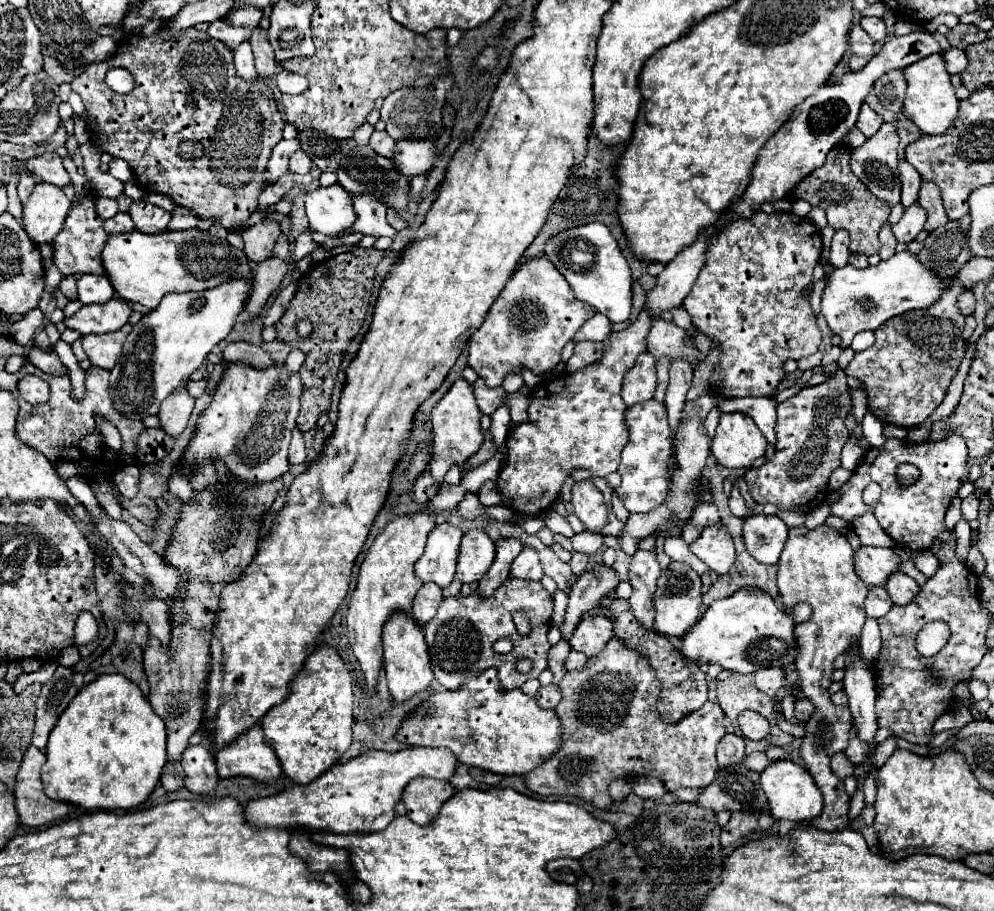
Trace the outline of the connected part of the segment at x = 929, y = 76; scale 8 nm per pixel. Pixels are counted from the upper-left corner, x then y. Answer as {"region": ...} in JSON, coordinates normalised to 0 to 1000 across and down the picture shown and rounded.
{"region":[[[938,59],[928,64],[926,68],[909,75],[909,83],[913,88],[913,99],[909,108],[909,125],[928,143],[928,147],[950,147],[958,134],[962,132],[966,110],[962,108],[962,99],[956,90],[956,81],[950,72],[948,59]]]}

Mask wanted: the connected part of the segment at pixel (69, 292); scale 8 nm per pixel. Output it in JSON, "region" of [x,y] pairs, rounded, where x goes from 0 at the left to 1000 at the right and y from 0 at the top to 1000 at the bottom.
{"region":[[[64,303],[58,316],[68,329],[76,329],[76,303]]]}

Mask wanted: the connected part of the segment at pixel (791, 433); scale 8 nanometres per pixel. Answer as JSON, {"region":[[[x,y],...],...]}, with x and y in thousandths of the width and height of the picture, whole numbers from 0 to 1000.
{"region":[[[847,404],[823,424],[811,424],[783,443],[781,498],[765,514],[751,518],[751,531],[763,553],[777,551],[783,560],[817,562],[831,551],[833,523],[845,512],[845,496],[853,485],[849,459],[857,450],[857,435]]]}

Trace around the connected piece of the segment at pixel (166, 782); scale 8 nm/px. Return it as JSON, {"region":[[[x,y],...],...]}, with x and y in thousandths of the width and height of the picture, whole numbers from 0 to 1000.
{"region":[[[167,839],[165,841],[165,850],[161,854],[161,861],[167,869],[177,869],[185,863],[185,847],[183,847],[183,841],[177,839],[177,841],[171,841]]]}

